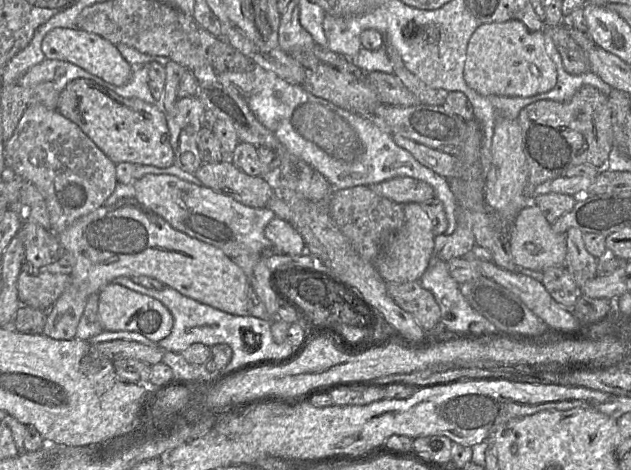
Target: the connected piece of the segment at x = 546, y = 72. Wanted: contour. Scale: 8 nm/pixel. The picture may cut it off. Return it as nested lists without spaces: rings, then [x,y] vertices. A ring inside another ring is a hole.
[[[519,20],[481,24],[467,48],[464,78],[483,96],[529,97],[551,91],[558,80],[555,63],[548,54],[544,30],[532,31]]]

